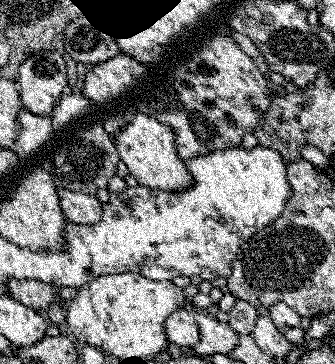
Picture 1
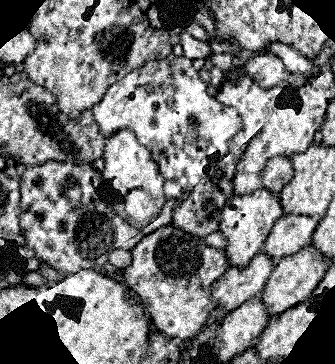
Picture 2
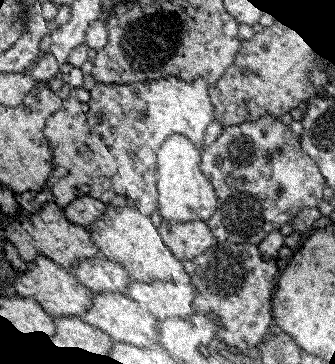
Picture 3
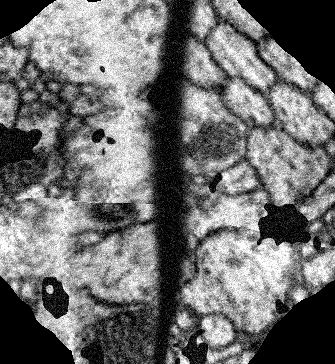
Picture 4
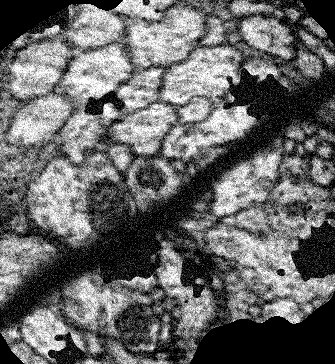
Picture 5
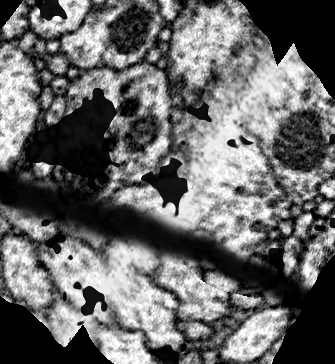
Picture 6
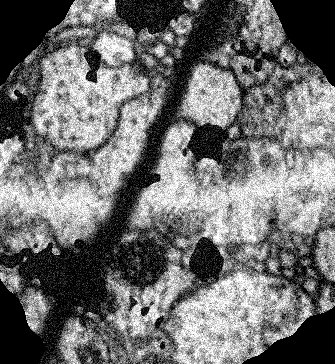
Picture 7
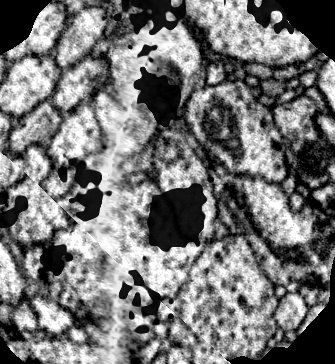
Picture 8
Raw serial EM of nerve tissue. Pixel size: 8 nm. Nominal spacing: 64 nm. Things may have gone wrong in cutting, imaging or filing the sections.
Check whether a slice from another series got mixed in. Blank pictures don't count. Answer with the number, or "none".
none

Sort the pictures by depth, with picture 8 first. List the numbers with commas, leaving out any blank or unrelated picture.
8, 5, 2, 6, 3, 7, 4, 1

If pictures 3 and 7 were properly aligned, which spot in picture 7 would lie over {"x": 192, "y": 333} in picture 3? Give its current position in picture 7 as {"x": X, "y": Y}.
{"x": 78, "y": 331}

